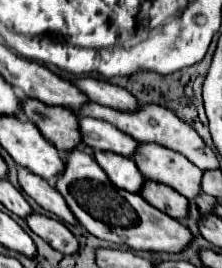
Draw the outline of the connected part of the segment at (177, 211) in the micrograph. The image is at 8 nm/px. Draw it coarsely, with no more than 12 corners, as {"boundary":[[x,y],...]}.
{"boundary":[[147,179],[139,195],[173,219],[187,215],[187,197]]}

